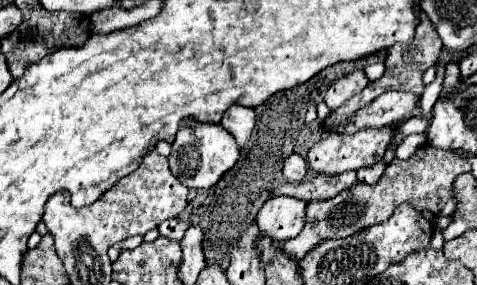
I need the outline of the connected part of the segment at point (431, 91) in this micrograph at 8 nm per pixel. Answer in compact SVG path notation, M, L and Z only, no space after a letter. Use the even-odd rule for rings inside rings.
M443 65L438 66L437 74L435 80L426 85L424 92L421 97L421 109L422 109L422 118L431 119L431 114L433 106L436 103L440 91L442 90L442 84L445 76L445 68Z

